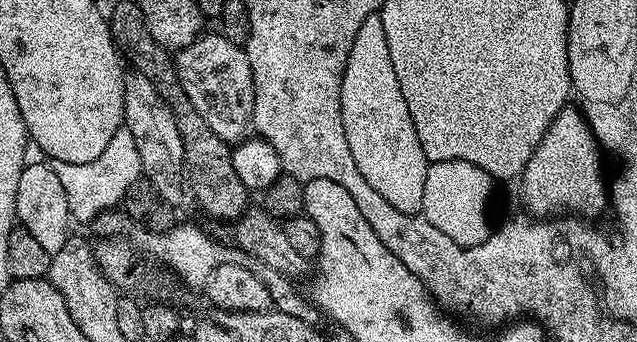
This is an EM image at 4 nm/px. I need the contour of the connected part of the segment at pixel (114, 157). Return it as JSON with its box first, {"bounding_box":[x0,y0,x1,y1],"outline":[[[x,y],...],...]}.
{"bounding_box":[48,126,141,225],"outline":[[[121,126],[110,138],[106,150],[94,158],[94,162],[85,164],[71,164],[70,162],[58,162],[48,160],[50,170],[58,174],[62,181],[62,190],[66,190],[66,206],[68,215],[73,221],[80,224],[91,225],[96,216],[103,212],[115,209],[123,201],[124,195],[136,180],[141,179],[140,159],[138,158],[138,146],[134,146],[134,137],[130,130]]]}

